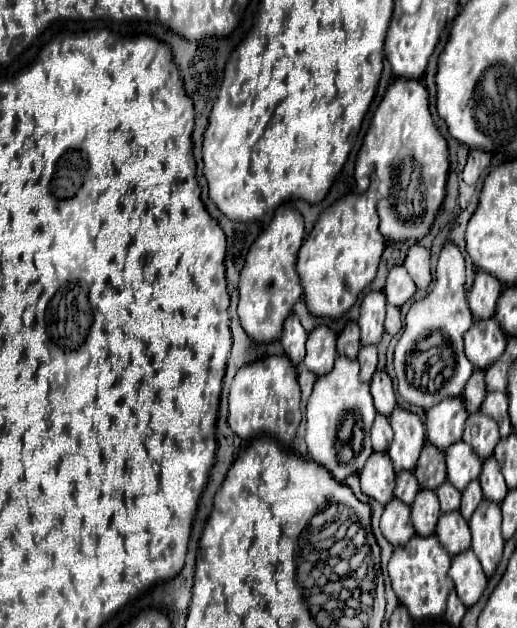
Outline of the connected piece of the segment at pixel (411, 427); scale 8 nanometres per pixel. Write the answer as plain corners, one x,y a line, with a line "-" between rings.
399,406
391,412
389,422
393,428
393,442
389,444
387,454
393,460
395,472
413,470
425,444
425,426
415,412

